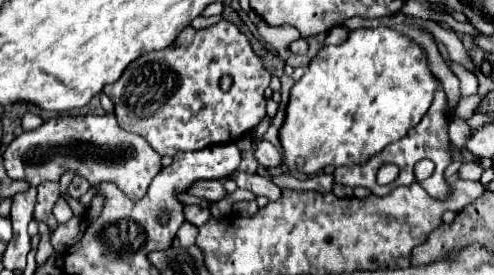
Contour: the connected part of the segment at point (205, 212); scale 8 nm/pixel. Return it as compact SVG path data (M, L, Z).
M185 206L185 220L195 226L201 226L207 220L211 220L211 212L209 208L203 208L203 206Z

